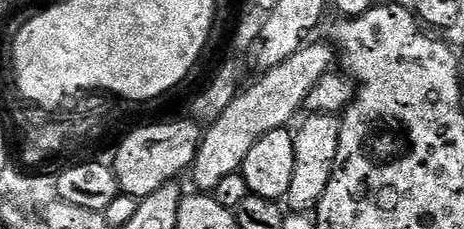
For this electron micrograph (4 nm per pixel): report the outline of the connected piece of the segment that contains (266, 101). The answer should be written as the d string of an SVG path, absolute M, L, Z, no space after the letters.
M315 42L305 45L297 54L290 56L290 60L278 64L273 70L263 71L260 79L249 90L248 87L241 89L230 108L226 108L226 112L222 112L222 116L203 131L200 148L190 167L197 191L210 192L226 176L237 173L243 167L246 156L250 156L250 148L254 148L266 132L285 129L288 121L301 113L310 91L334 66L333 47Z

